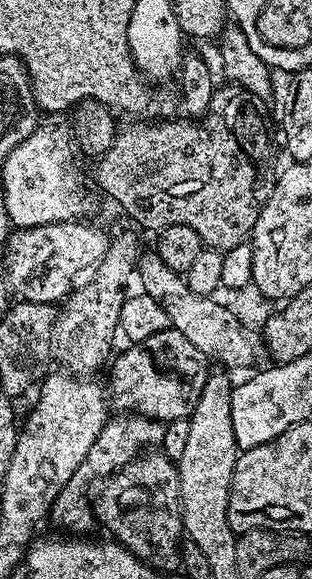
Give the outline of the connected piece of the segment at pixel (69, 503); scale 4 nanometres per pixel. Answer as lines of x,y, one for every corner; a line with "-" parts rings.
116,414
104,425
101,433
97,433
97,441
93,441
93,445
89,445
89,453
85,453
85,461
81,461
81,465
73,473
65,489
61,489
61,493
55,498
55,504
51,506
50,522
53,521
57,526
64,527
67,530
64,532
74,533
79,537
86,536
87,530
91,526
95,527
97,523
92,504
89,502
89,495
86,495
87,486
94,479
106,480
108,476
119,471
127,463
138,459
144,449
158,448
165,437
166,428
167,424
158,423
155,419
144,415

